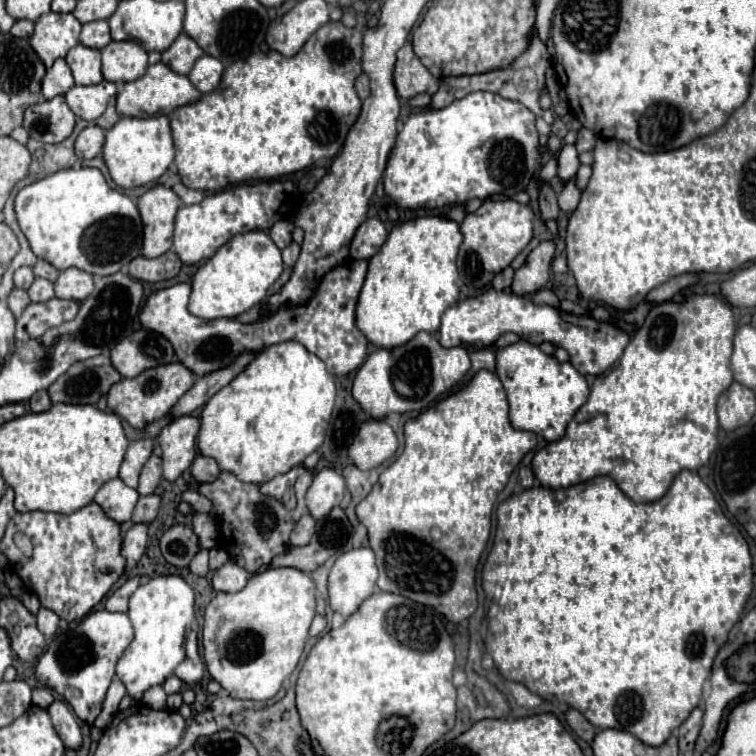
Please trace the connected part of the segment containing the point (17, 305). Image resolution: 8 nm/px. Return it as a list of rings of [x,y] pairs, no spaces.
[[[14,289],[14,291],[10,293],[10,297],[8,297],[8,307],[10,307],[10,311],[14,313],[16,319],[22,315],[22,311],[24,311],[28,305],[30,305],[30,297],[28,297],[28,293],[26,293],[24,289]]]

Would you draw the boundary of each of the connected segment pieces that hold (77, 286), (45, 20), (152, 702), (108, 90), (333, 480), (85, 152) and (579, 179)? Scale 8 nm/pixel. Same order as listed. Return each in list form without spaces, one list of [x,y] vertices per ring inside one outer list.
[[[76,267],[62,271],[54,283],[56,297],[72,299],[72,301],[84,301],[92,293],[92,289],[94,289],[92,275],[86,271],[80,271]]]
[[[48,13],[36,21],[30,45],[42,63],[46,67],[52,67],[58,57],[66,57],[66,53],[78,45],[80,29],[82,25],[72,13]]]
[[[160,685],[148,689],[148,691],[144,693],[142,701],[144,701],[148,707],[152,707],[152,709],[166,709],[166,693],[164,693],[164,689],[162,689]]]
[[[102,81],[98,85],[88,85],[88,87],[74,85],[64,97],[76,117],[94,121],[106,111],[106,105],[114,95],[116,95],[116,85],[110,81]]]
[[[326,467],[314,475],[314,481],[306,493],[306,505],[314,519],[326,517],[332,507],[340,505],[346,491],[346,483],[340,471]]]
[[[88,125],[76,139],[76,155],[80,159],[94,159],[102,153],[104,129],[98,125]]]
[[[582,165],[582,167],[578,169],[578,173],[576,173],[576,187],[578,187],[580,191],[584,191],[584,187],[588,185],[590,175],[592,175],[592,167],[590,167],[590,165]]]

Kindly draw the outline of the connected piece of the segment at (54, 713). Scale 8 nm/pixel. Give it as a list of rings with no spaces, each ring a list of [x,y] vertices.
[[[56,699],[48,707],[48,713],[50,713],[52,725],[54,725],[54,729],[58,729],[58,735],[62,737],[64,745],[78,751],[82,747],[82,731],[80,731],[80,725],[78,725],[72,709],[62,699]]]

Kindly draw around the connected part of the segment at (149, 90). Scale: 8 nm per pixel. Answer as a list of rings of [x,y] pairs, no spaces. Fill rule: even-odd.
[[[154,63],[146,69],[146,73],[130,83],[124,83],[118,91],[118,99],[116,99],[116,109],[122,115],[130,115],[130,117],[148,117],[148,115],[170,115],[174,109],[194,103],[200,99],[200,91],[190,83],[190,79],[186,75],[178,75],[174,73],[170,67],[162,65],[162,63]]]

